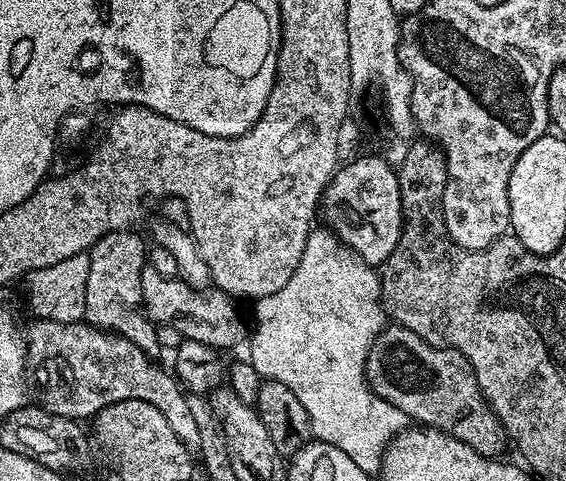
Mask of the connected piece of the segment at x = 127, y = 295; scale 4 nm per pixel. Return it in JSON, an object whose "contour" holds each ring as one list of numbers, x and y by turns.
{"contour":[[134,230,109,232,101,236,90,249,91,266,88,273,87,308,85,323,101,328,103,332,115,332,128,338,147,357,159,355,158,329,142,307,142,272,148,266,148,244]]}

